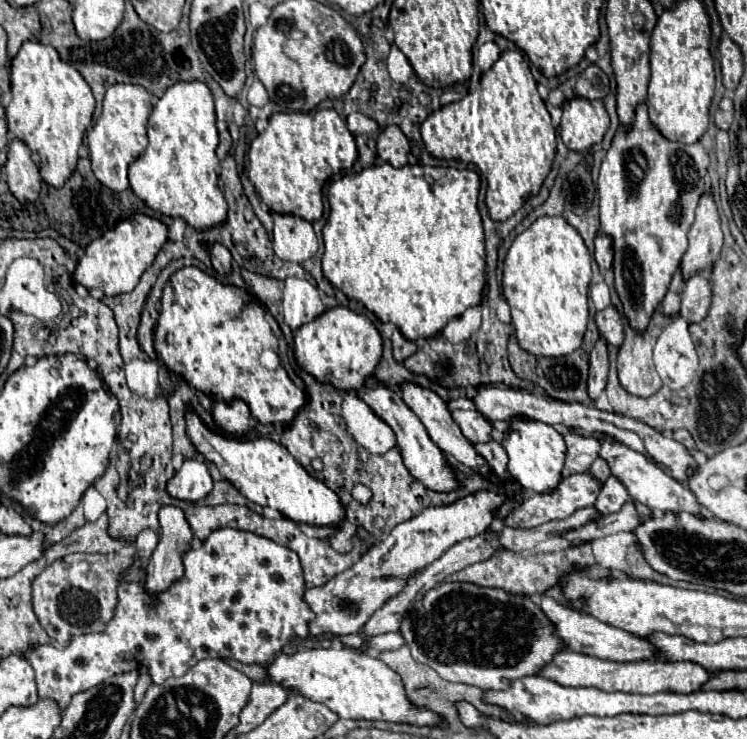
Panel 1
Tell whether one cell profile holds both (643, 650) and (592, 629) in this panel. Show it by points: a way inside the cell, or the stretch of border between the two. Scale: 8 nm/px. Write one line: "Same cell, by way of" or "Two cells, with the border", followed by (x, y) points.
Same cell, by way of (622, 637)

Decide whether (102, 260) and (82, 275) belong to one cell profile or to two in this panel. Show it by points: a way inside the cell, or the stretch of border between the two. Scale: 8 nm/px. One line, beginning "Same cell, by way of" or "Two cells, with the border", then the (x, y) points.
Same cell, by way of (92, 268)

